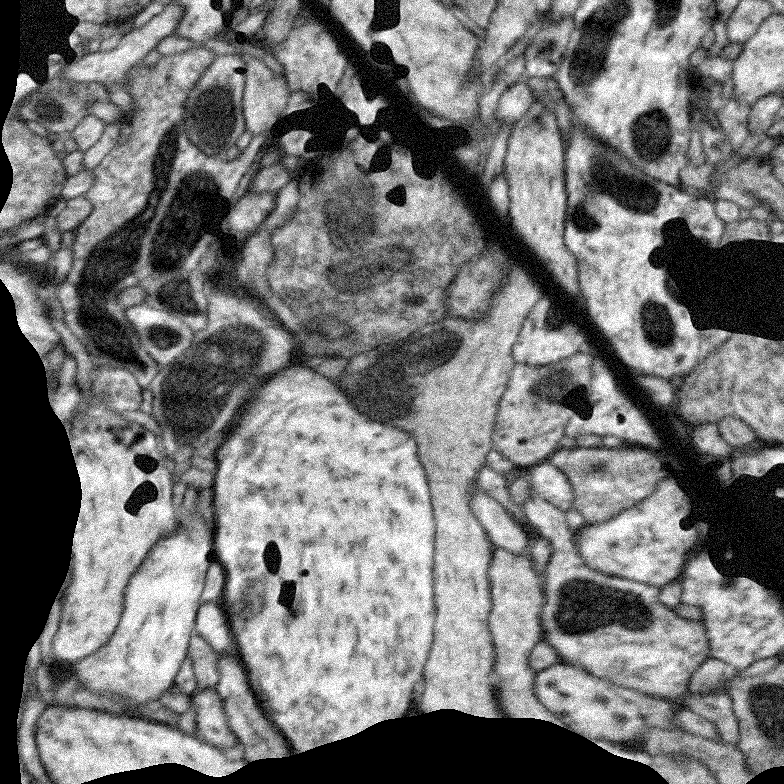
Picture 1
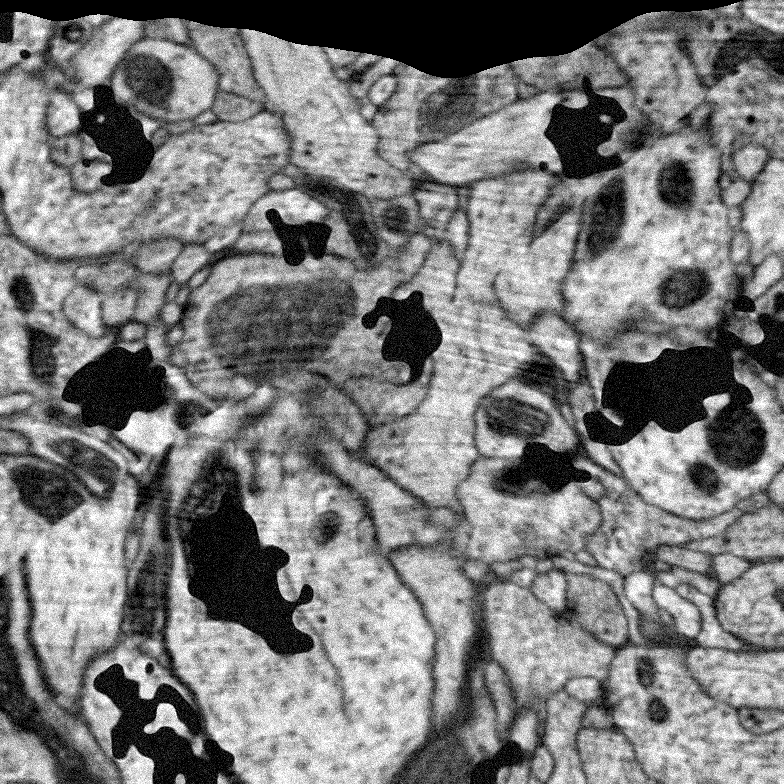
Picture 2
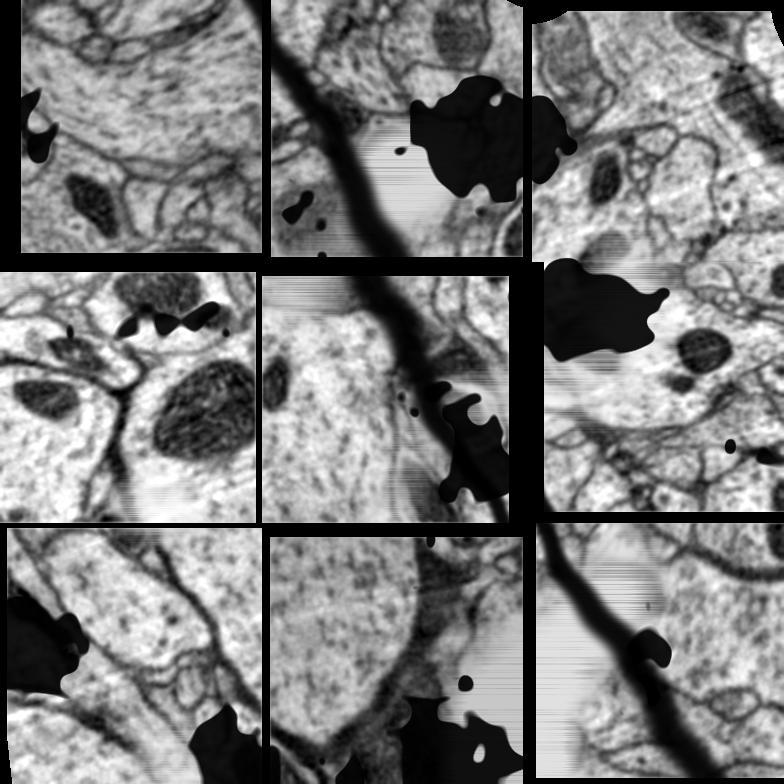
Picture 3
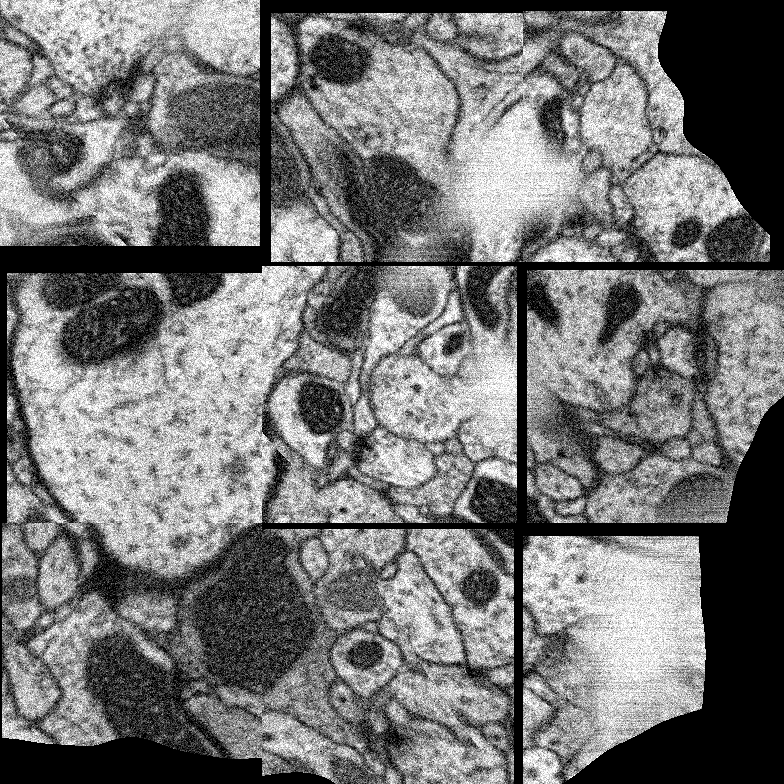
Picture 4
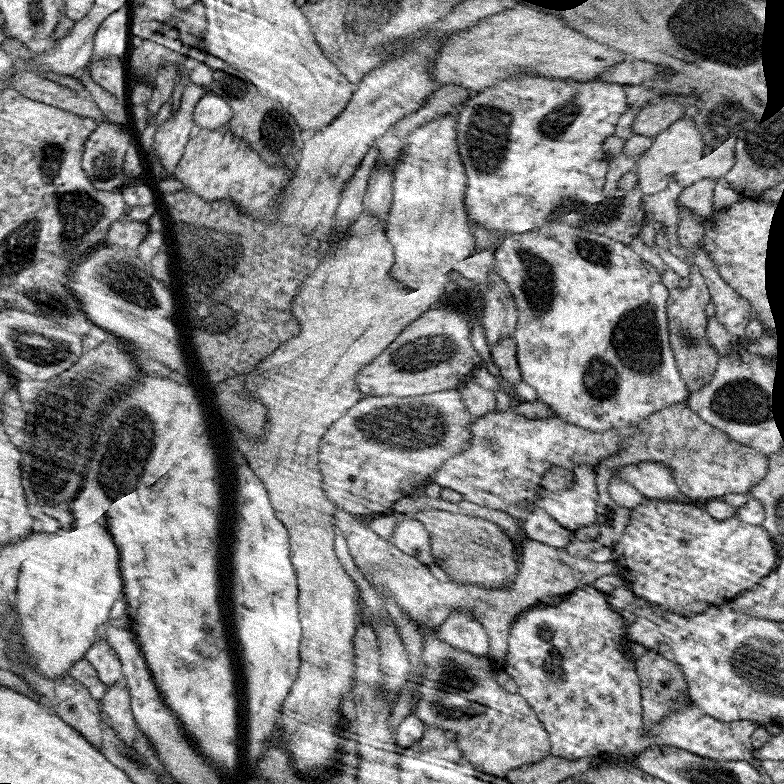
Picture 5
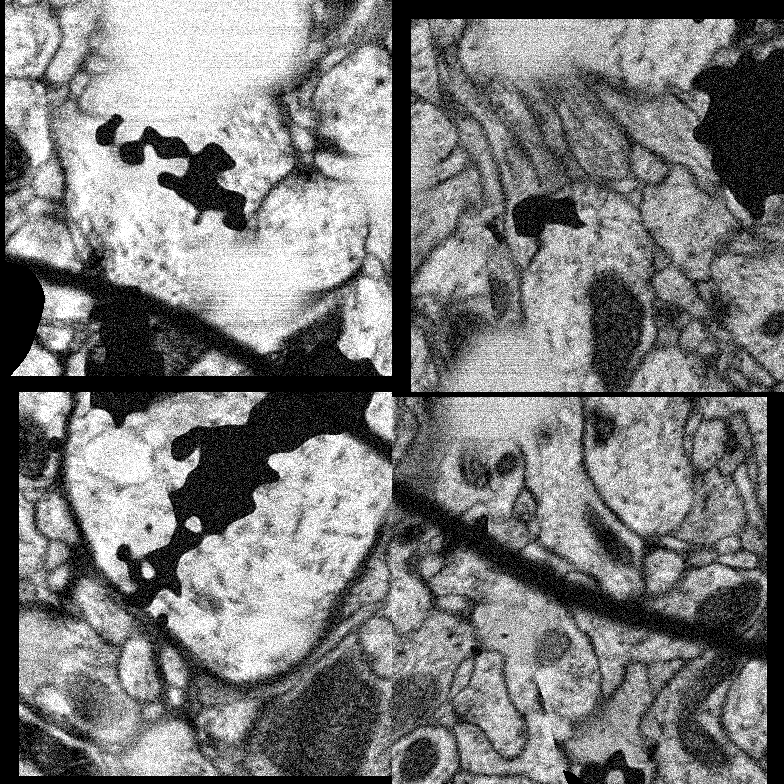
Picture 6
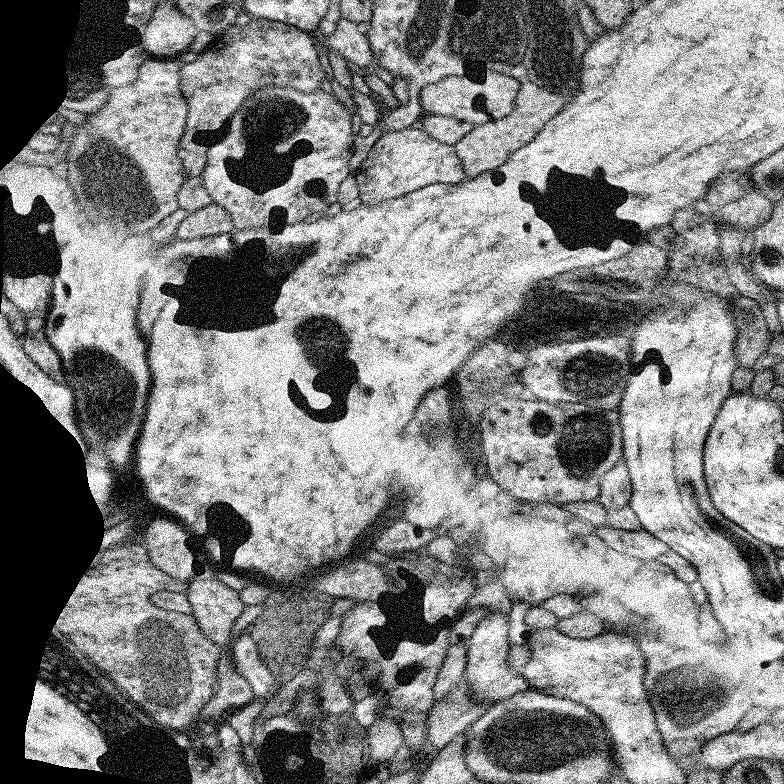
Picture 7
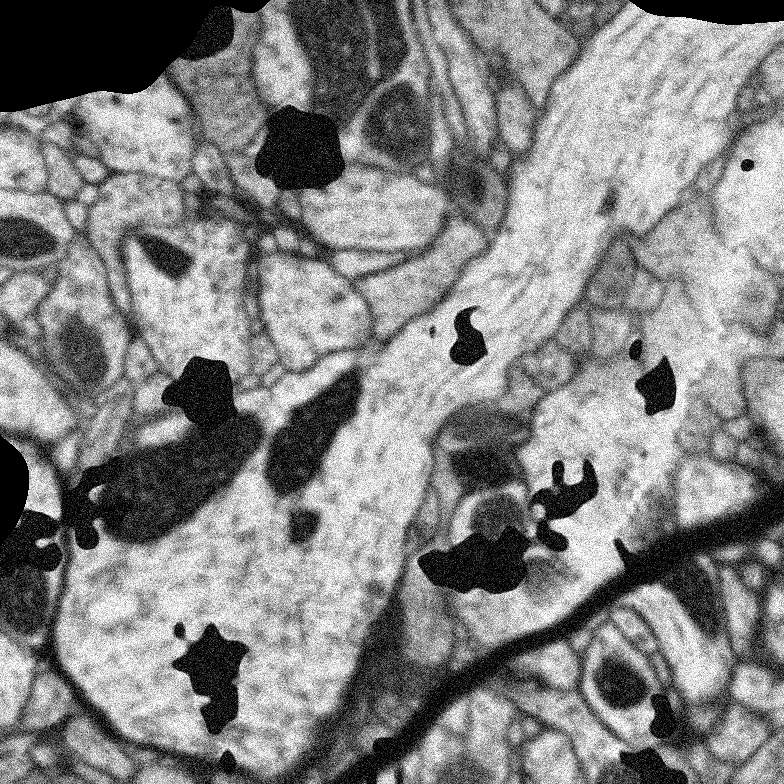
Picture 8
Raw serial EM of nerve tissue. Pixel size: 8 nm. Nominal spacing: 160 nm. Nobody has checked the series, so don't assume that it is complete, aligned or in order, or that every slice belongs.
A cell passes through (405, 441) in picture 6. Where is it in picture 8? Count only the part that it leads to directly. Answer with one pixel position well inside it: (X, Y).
(425, 525)

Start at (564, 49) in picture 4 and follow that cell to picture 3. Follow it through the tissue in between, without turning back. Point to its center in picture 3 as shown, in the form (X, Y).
(657, 140)

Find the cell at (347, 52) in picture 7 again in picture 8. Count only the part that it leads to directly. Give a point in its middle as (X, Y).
(211, 169)

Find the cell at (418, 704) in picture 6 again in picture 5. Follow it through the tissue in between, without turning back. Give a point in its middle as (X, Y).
(545, 570)

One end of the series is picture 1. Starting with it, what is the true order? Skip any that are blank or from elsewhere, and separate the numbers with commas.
1, 5, 2, 3, 4, 6, 8, 7

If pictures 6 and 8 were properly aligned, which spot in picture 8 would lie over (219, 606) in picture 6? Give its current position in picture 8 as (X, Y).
(239, 731)

